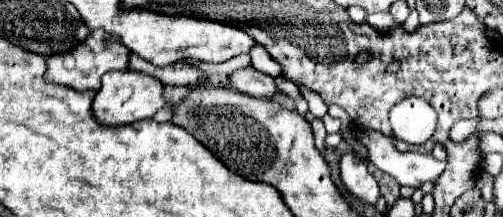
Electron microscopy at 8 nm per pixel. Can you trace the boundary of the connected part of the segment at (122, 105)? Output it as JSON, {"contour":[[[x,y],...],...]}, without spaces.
{"contour":[[[122,70],[122,72],[108,72],[102,78],[102,88],[98,90],[92,110],[100,124],[106,126],[122,126],[132,124],[136,120],[152,118],[160,108],[164,108],[164,84],[148,74],[136,70]]]}

